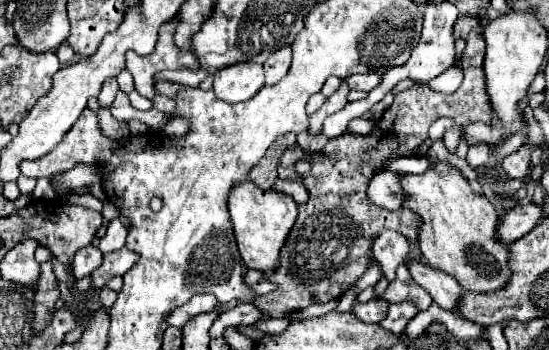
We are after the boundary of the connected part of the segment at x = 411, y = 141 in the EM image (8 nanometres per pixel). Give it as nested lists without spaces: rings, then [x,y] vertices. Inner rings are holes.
[[[459,16],[453,26],[453,38],[463,38],[467,42],[463,50],[465,80],[455,94],[433,92],[427,84],[415,82],[409,90],[395,96],[393,104],[375,122],[375,130],[371,130],[371,134],[361,136],[345,132],[339,138],[329,140],[319,152],[305,152],[299,144],[293,144],[283,152],[279,160],[281,178],[285,178],[285,174],[295,174],[295,162],[299,158],[307,158],[307,162],[311,162],[311,172],[303,176],[309,200],[305,206],[299,206],[297,222],[281,250],[281,266],[269,278],[277,284],[277,290],[255,302],[269,316],[281,318],[283,312],[323,304],[347,292],[371,266],[371,240],[385,228],[399,230],[407,240],[417,242],[419,218],[415,218],[411,210],[383,210],[369,202],[365,192],[369,180],[381,172],[389,160],[419,154],[419,146],[429,138],[429,126],[435,120],[451,118],[463,126],[473,122],[491,124],[493,112],[487,100],[483,72],[483,26],[477,18]]]

